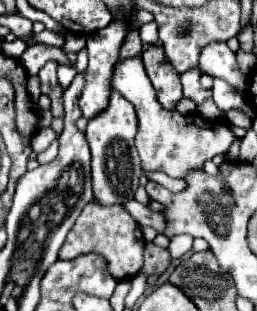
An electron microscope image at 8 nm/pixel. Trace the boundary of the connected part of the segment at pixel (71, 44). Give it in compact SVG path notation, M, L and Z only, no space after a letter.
M66 35L66 43L64 43L62 51L64 51L64 53L70 53L70 51L78 53L84 45L86 45L86 39L84 39L82 35Z

